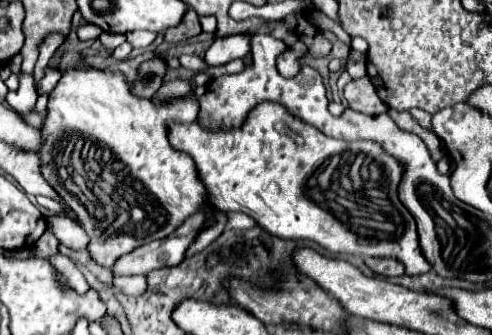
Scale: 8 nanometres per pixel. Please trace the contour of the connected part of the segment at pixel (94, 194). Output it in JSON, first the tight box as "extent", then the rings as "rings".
{"extent":[38,67,206,271],"rings":[[[70,67],[64,71],[62,79],[58,81],[58,85],[50,91],[50,97],[48,97],[48,115],[40,127],[42,131],[42,149],[40,149],[40,163],[42,163],[42,177],[48,181],[48,185],[58,193],[60,201],[56,199],[50,199],[50,197],[44,197],[44,195],[38,195],[38,203],[44,205],[46,209],[54,211],[54,213],[66,213],[66,211],[72,211],[76,215],[74,221],[78,221],[78,225],[86,231],[86,235],[90,237],[90,243],[88,243],[88,253],[90,257],[104,269],[112,271],[114,263],[118,257],[134,251],[136,247],[144,245],[144,243],[150,243],[154,239],[162,239],[166,235],[170,235],[186,217],[190,217],[194,211],[202,209],[202,201],[206,201],[206,189],[202,185],[202,181],[198,179],[196,175],[196,165],[194,161],[182,153],[182,151],[176,151],[170,143],[168,143],[168,123],[170,121],[178,121],[178,123],[192,123],[194,119],[198,117],[198,99],[194,93],[188,93],[186,97],[180,97],[180,99],[170,99],[168,103],[164,105],[156,105],[152,103],[152,99],[142,99],[138,95],[132,93],[132,85],[126,81],[124,73],[122,71],[102,71],[102,69],[96,69],[96,67],[90,67],[90,69],[82,69],[82,67]]]}

